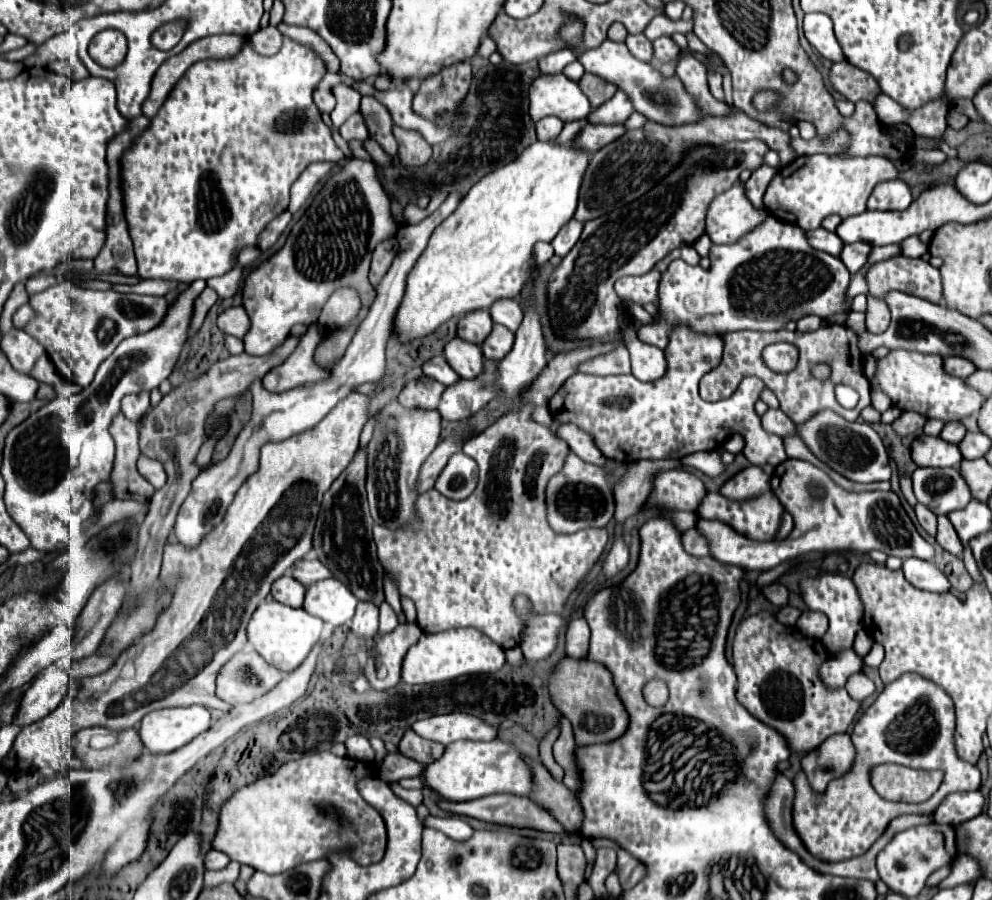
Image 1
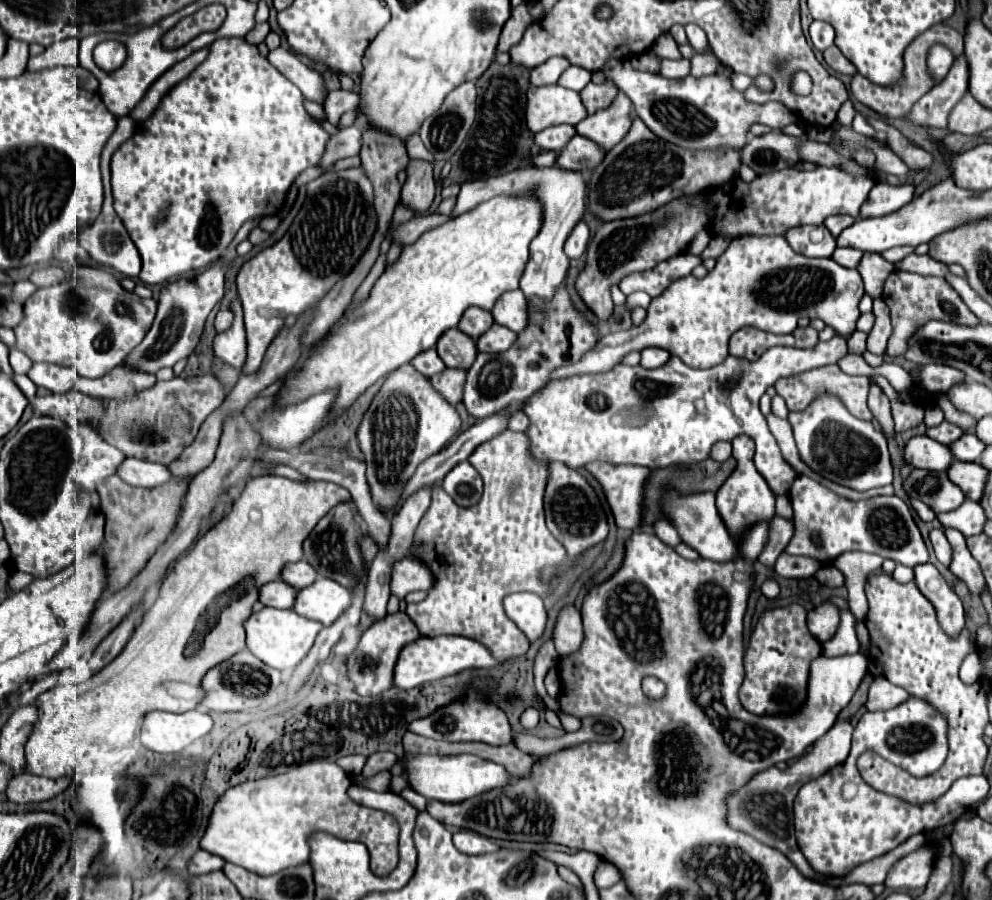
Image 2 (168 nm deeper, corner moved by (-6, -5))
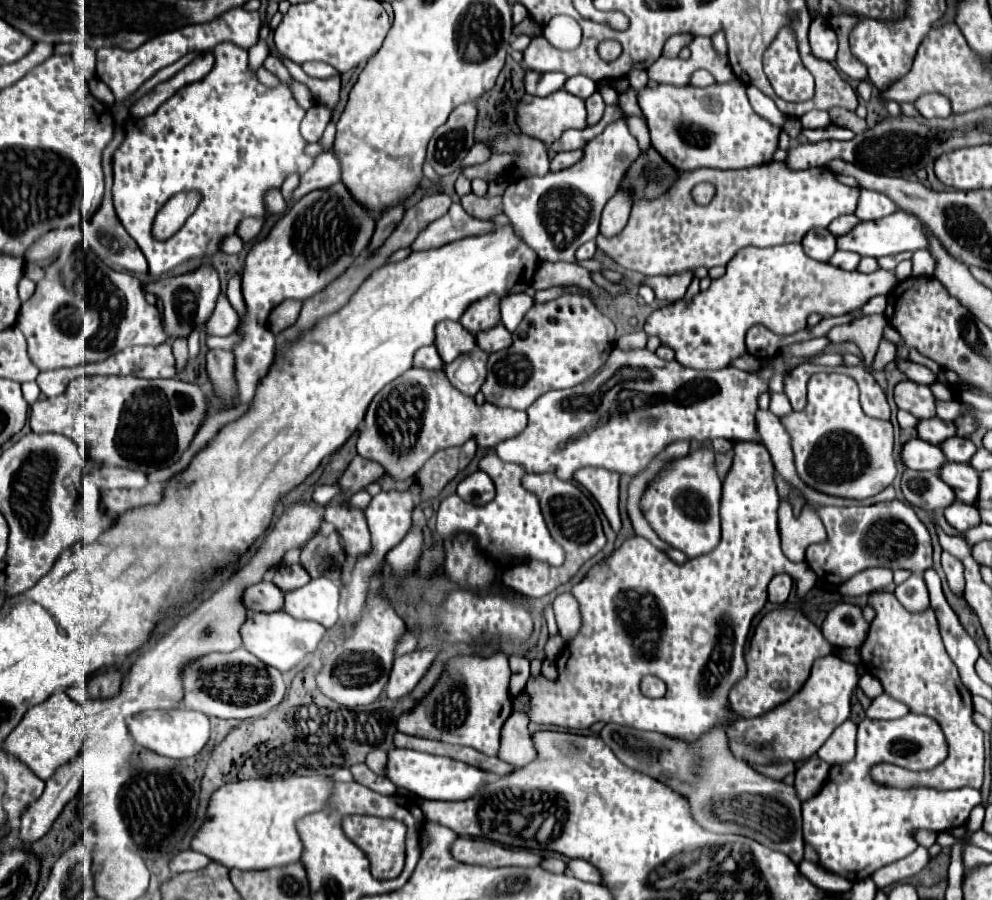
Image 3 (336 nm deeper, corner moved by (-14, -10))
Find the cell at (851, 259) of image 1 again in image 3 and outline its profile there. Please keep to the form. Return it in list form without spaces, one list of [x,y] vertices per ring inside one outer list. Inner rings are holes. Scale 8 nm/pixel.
[[[835,251],[835,255],[829,259],[829,263],[833,267],[845,269],[845,271],[855,271],[859,265],[859,259],[861,259],[861,255],[855,255],[851,251]]]

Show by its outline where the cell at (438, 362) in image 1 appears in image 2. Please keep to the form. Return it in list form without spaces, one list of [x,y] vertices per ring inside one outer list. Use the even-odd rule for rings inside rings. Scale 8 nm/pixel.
[[[435,348],[425,350],[423,354],[415,356],[411,364],[413,364],[413,368],[415,368],[417,372],[421,372],[421,374],[427,376],[427,378],[431,378],[431,376],[435,376],[435,374],[441,374],[441,372],[445,370],[445,364],[443,364],[443,360],[439,358],[439,354],[437,354]]]

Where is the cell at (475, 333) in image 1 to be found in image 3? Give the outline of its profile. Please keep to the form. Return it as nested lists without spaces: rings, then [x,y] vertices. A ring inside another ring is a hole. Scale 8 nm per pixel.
[[[487,295],[485,299],[479,299],[479,303],[471,303],[471,307],[467,307],[467,311],[459,319],[459,323],[471,335],[477,335],[479,331],[495,327],[501,321],[499,301],[501,301],[499,295]]]

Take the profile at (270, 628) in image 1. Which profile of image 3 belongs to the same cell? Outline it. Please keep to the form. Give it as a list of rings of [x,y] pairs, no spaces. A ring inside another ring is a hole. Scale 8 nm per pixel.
[[[275,611],[275,613],[255,613],[251,619],[243,623],[239,629],[243,647],[253,653],[257,659],[263,663],[279,669],[279,671],[289,671],[293,667],[299,667],[309,653],[313,653],[325,633],[325,627],[315,623],[315,621],[301,621],[285,611]]]

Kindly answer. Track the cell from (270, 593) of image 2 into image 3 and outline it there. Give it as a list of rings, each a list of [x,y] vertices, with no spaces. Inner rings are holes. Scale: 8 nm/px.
[[[259,581],[243,591],[241,601],[251,611],[273,613],[283,609],[283,591],[279,591],[271,581]]]

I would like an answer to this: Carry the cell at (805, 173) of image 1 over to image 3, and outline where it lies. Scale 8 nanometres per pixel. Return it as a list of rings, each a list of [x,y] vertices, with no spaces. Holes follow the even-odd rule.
[[[773,161],[773,163],[763,163],[763,165],[757,165],[757,167],[749,167],[749,169],[737,169],[737,171],[717,171],[717,169],[695,169],[691,173],[681,173],[677,179],[675,179],[675,185],[669,187],[669,191],[665,191],[663,195],[655,197],[655,199],[637,199],[633,203],[633,211],[631,211],[631,217],[629,217],[629,223],[627,227],[615,235],[615,237],[603,237],[601,233],[597,235],[595,243],[597,243],[597,249],[601,249],[603,253],[607,253],[617,265],[621,265],[623,269],[631,269],[631,271],[639,271],[643,275],[677,275],[677,273],[685,273],[685,271],[695,271],[697,267],[705,267],[705,269],[711,269],[715,265],[727,265],[727,261],[743,247],[747,245],[755,245],[755,247],[775,247],[775,245],[785,245],[785,243],[801,243],[801,239],[805,237],[807,231],[815,229],[815,227],[827,227],[833,219],[841,217],[841,215],[847,215],[847,213],[853,213],[855,211],[855,203],[859,201],[859,189],[855,187],[847,187],[843,183],[837,181],[835,173],[831,173],[829,167],[813,167],[813,169],[805,169],[805,171],[793,171],[789,169],[785,163],[779,163],[779,161]],[[701,181],[709,181],[717,187],[717,193],[713,197],[713,201],[709,205],[697,205],[691,197],[691,189],[701,183]]]

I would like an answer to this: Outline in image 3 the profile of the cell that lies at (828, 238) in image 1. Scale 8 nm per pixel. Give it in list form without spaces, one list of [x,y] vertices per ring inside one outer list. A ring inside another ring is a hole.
[[[813,229],[803,237],[803,249],[811,259],[817,261],[829,261],[831,255],[837,251],[835,235],[831,235],[827,229]]]

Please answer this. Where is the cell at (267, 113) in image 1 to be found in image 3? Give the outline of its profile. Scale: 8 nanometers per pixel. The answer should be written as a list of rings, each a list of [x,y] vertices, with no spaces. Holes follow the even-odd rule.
[[[221,43],[219,47],[213,49],[213,55],[215,55],[215,67],[213,67],[213,71],[211,71],[205,79],[195,81],[195,83],[189,83],[187,87],[181,87],[181,89],[179,89],[171,99],[167,99],[167,101],[159,107],[159,111],[155,111],[153,115],[143,117],[143,119],[133,119],[133,121],[127,119],[127,121],[125,121],[125,139],[123,139],[123,143],[117,147],[117,151],[113,153],[113,177],[115,177],[115,183],[113,183],[113,205],[115,205],[117,217],[119,217],[119,221],[123,223],[125,231],[137,241],[139,249],[143,251],[143,255],[145,255],[145,259],[147,259],[147,263],[149,263],[149,275],[155,275],[155,277],[157,277],[157,275],[163,275],[163,273],[167,273],[167,271],[171,271],[173,267],[181,265],[183,261],[187,261],[187,259],[191,259],[191,257],[211,257],[211,255],[215,255],[215,253],[219,251],[221,239],[223,239],[225,235],[229,235],[229,233],[235,233],[237,223],[239,223],[241,219],[245,219],[245,217],[263,217],[263,215],[265,215],[263,195],[265,195],[269,189],[281,187],[281,183],[285,181],[285,177],[287,177],[289,173],[303,173],[303,171],[307,171],[307,167],[311,167],[311,163],[313,163],[311,157],[303,155],[303,149],[305,149],[307,141],[305,141],[305,139],[301,137],[301,133],[299,133],[299,123],[301,123],[301,119],[305,117],[305,111],[303,111],[303,109],[297,105],[297,101],[293,99],[289,87],[283,85],[283,83],[281,83],[279,87],[275,87],[275,89],[263,87],[263,85],[257,81],[255,73],[249,71],[249,65],[247,65],[247,51],[243,51],[241,47],[233,47],[233,43]],[[181,191],[199,191],[199,193],[203,193],[203,199],[201,199],[197,211],[185,221],[185,225],[183,225],[171,239],[157,241],[157,239],[153,237],[153,233],[151,233],[155,215],[157,215],[159,209],[165,205],[165,201],[169,201],[173,195],[177,195],[177,193],[181,193]]]

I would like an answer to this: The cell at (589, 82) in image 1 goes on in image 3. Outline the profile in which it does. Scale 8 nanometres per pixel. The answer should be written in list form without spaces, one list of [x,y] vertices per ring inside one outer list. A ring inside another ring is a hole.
[[[595,91],[591,97],[585,99],[585,109],[587,109],[587,125],[599,123],[599,119],[603,117],[603,111],[605,111],[605,103],[603,103],[599,91]]]

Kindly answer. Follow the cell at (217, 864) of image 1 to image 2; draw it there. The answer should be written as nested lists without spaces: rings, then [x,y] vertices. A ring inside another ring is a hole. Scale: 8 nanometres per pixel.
[[[199,850],[191,862],[189,862],[189,874],[191,876],[201,876],[201,874],[209,874],[209,872],[215,872],[215,870],[223,870],[225,866],[225,860],[221,856],[215,856],[215,854],[209,854],[205,850]]]

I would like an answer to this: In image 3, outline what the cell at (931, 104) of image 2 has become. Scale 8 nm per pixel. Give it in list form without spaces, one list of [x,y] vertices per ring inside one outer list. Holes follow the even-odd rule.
[[[927,93],[927,95],[917,97],[913,101],[913,107],[923,117],[947,117],[947,115],[951,115],[949,99],[943,97],[943,95],[935,95],[935,93]]]

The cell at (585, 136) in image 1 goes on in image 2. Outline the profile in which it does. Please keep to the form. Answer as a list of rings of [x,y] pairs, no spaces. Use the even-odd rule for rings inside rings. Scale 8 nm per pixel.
[[[577,134],[559,152],[557,164],[561,168],[567,168],[567,170],[587,172],[587,170],[593,170],[595,166],[599,166],[599,162],[603,162],[603,154],[605,154],[605,150],[597,142]]]

